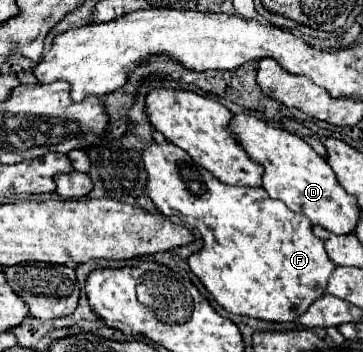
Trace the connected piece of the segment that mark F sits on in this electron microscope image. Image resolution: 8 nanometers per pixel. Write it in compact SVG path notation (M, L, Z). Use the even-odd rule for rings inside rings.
M163 142L163 144L149 144L143 154L141 154L141 160L143 160L143 166L147 170L147 184L145 184L145 192L147 196L153 200L153 204L157 206L159 212L163 212L165 216L177 216L183 224L195 228L201 238L203 238L203 246L199 252L191 254L189 256L189 266L191 266L191 272L201 280L201 284L209 290L209 294L227 310L227 312L233 312L233 314L243 314L243 316L249 316L249 318L259 318L259 320L267 320L267 322L293 322L299 314L303 314L309 304L317 298L321 298L325 294L325 288L327 288L327 280L329 276L333 274L335 270L335 264L329 260L325 248L323 248L323 240L313 236L311 232L311 222L303 216L303 214L297 214L297 212L291 212L283 202L279 200L273 200L269 198L269 194L265 194L265 188L249 188L249 186L243 186L243 188L235 188L235 186L229 186L229 184L223 184L219 178L215 178L209 170L201 168L199 164L195 164L189 154L185 154L185 150L173 146L171 142Z

